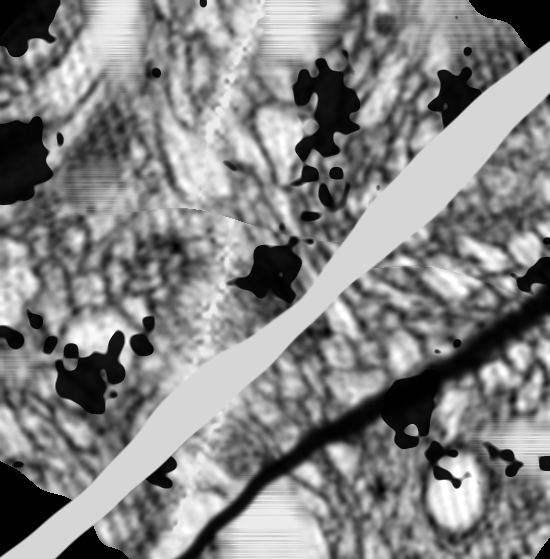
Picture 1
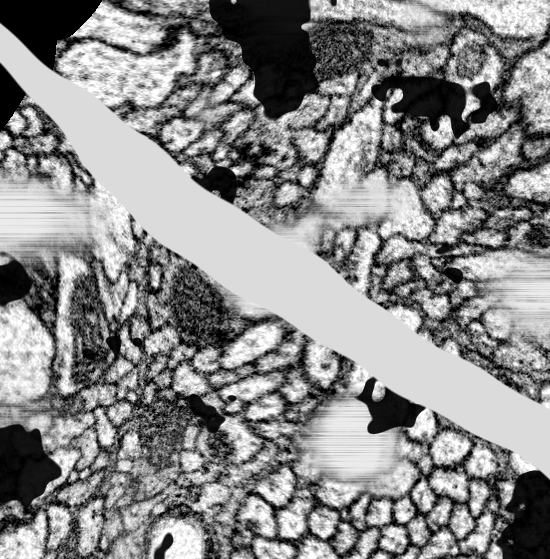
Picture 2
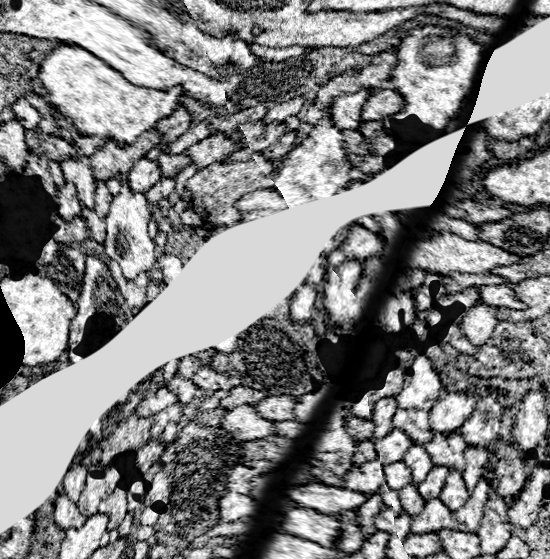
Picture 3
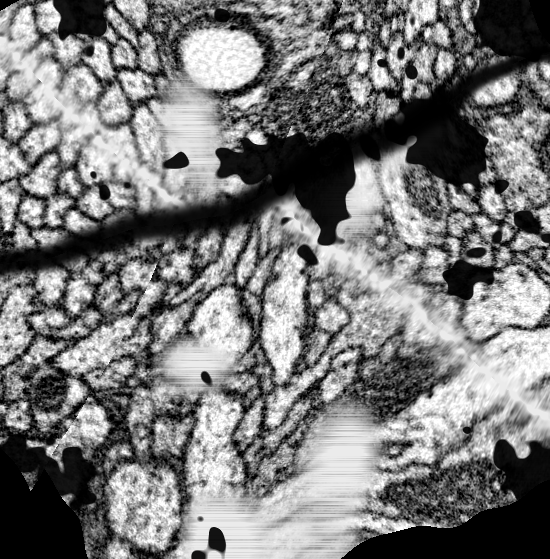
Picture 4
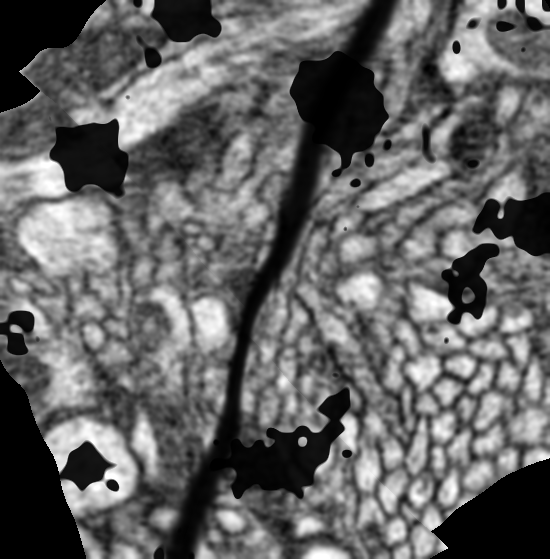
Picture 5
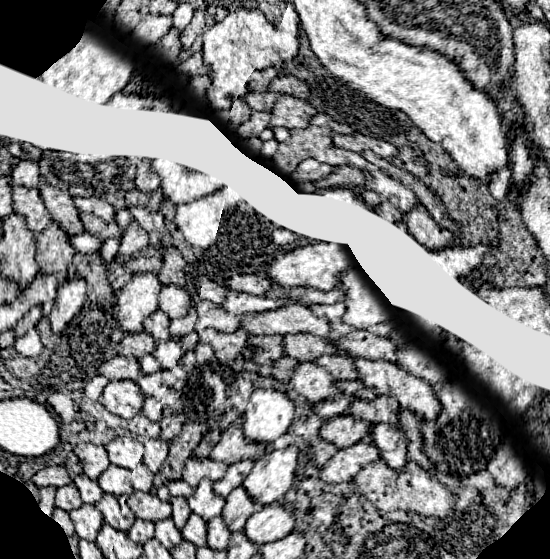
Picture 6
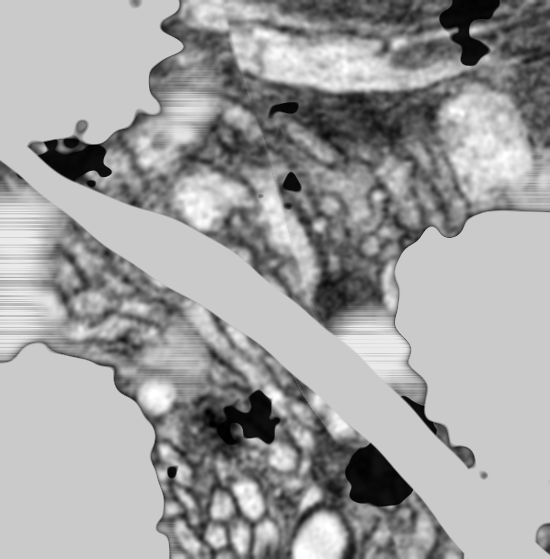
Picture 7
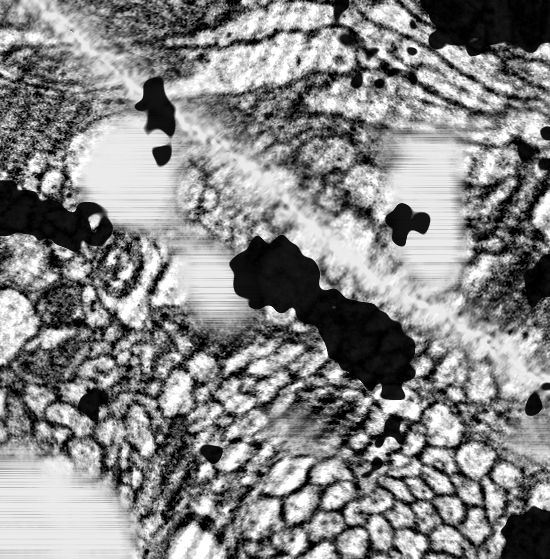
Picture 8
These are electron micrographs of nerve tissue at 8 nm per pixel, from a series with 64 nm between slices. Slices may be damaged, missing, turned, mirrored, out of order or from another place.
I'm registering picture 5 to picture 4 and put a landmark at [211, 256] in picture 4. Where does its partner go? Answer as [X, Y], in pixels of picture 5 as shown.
[317, 228]

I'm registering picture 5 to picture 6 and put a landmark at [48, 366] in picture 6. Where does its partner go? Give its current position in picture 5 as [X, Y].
[262, 517]

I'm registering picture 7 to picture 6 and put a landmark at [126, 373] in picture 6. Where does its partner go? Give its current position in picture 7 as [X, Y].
[290, 430]

